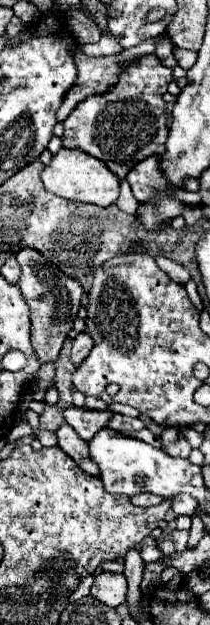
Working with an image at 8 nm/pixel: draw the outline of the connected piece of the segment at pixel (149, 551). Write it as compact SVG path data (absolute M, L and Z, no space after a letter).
M152 535L144 537L144 541L142 541L142 559L144 559L144 563L152 563L152 561L158 561L162 557L164 555L158 551L158 547L154 543L154 537Z

